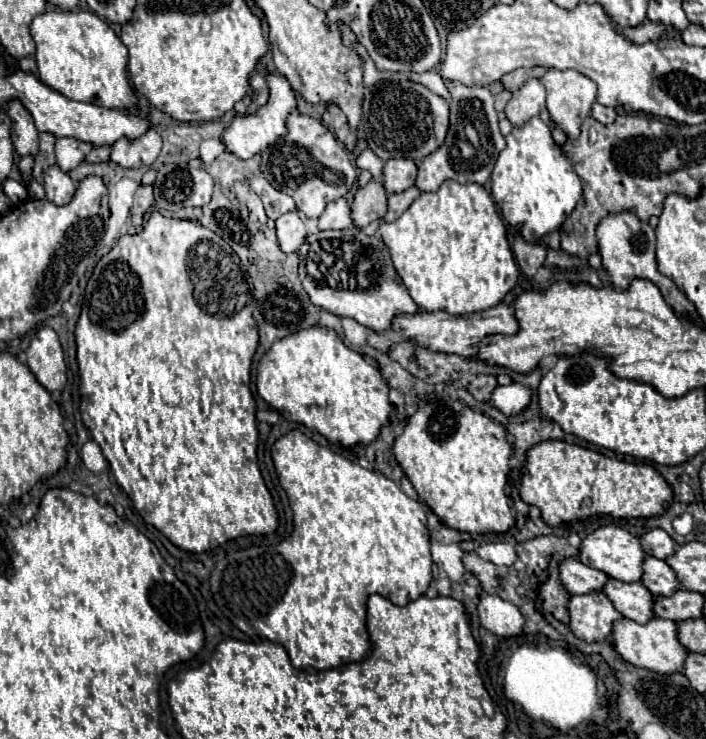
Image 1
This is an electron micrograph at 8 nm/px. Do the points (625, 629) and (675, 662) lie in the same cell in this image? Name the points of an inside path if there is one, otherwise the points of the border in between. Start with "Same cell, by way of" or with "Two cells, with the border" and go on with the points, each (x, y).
Same cell, by way of (642, 631), (653, 654), (669, 665)

